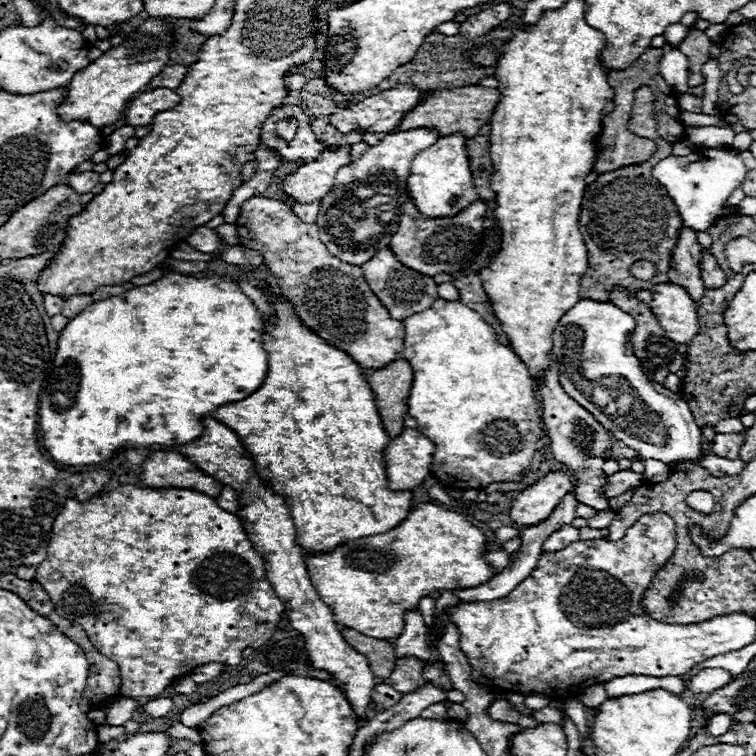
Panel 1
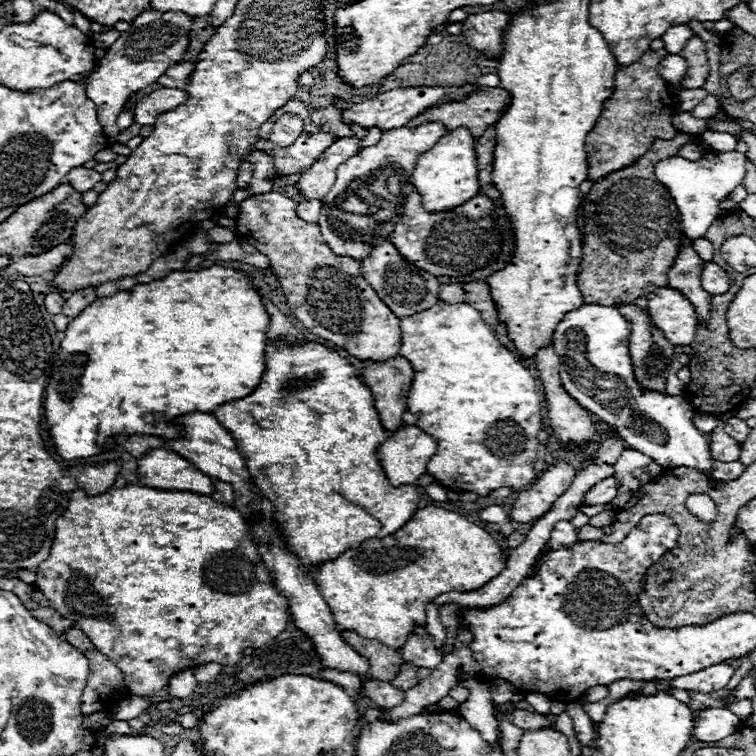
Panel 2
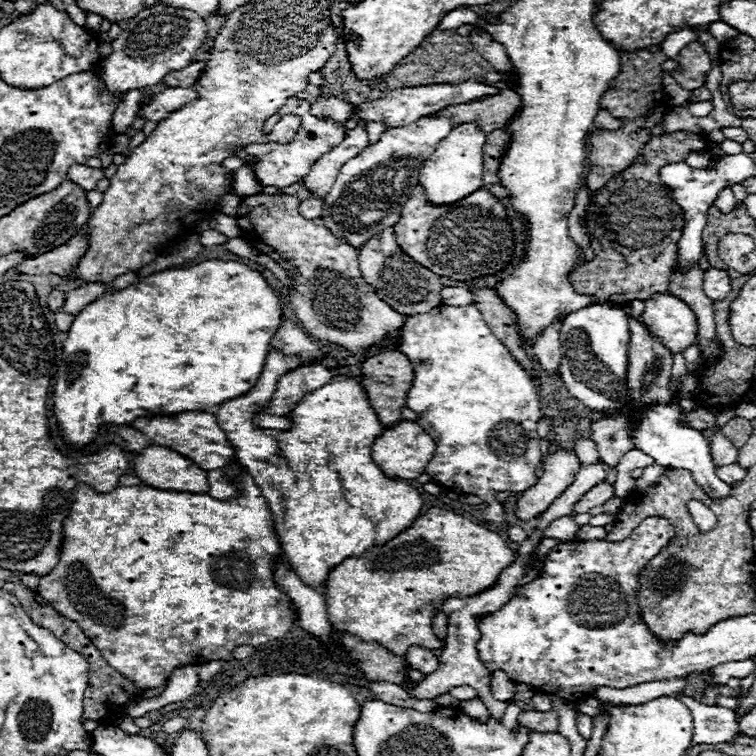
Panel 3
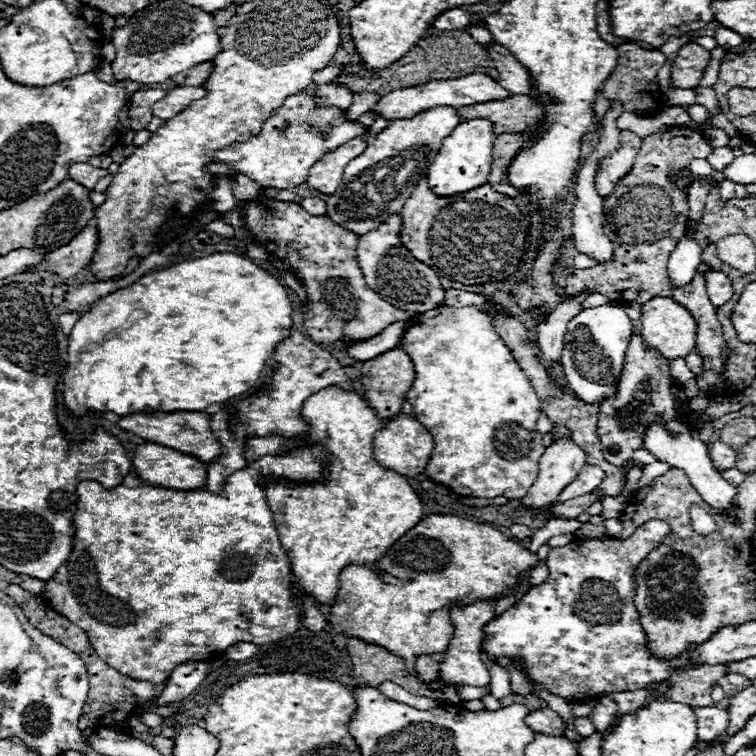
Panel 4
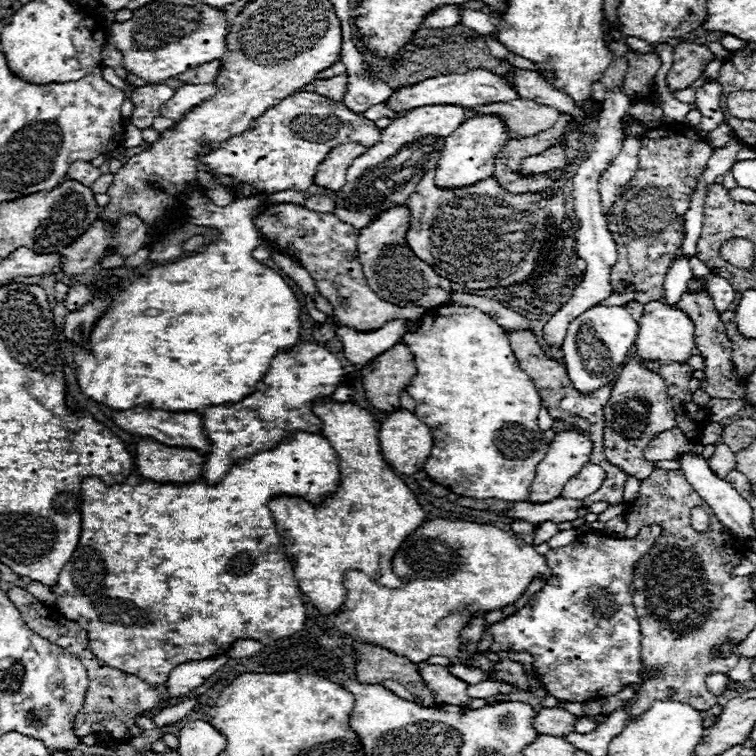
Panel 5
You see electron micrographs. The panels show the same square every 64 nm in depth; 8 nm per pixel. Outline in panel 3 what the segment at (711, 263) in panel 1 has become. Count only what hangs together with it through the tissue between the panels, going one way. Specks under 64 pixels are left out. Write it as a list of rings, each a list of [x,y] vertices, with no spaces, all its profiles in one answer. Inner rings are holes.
[[[708,268],[704,272],[704,292],[710,296],[712,302],[716,300],[724,300],[730,292],[730,276],[724,270],[716,270],[716,268]]]

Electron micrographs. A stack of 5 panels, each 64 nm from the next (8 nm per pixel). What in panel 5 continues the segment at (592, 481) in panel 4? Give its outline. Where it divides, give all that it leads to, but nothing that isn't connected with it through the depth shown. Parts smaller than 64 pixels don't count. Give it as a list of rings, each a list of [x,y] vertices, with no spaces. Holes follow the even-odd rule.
[[[588,462],[582,470],[580,476],[574,476],[562,492],[562,498],[574,498],[574,500],[584,500],[586,496],[598,492],[598,488],[602,486],[602,482],[606,480],[604,470],[598,464]]]

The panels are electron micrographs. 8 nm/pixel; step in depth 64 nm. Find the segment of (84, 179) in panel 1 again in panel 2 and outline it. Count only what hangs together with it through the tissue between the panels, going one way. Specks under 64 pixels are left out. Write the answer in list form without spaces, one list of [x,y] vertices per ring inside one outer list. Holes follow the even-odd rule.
[[[72,168],[72,172],[68,172],[66,176],[66,182],[72,184],[78,192],[86,192],[86,190],[92,190],[96,182],[102,180],[102,174],[96,172],[96,170],[88,170],[88,168]]]

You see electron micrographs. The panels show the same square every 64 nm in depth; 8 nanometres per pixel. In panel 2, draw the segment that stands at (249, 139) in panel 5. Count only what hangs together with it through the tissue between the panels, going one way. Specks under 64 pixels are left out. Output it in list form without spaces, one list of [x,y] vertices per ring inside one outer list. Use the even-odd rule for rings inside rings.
[[[290,100],[286,106],[278,108],[276,114],[272,114],[272,120],[266,120],[266,122],[260,126],[260,136],[262,136],[262,140],[256,144],[256,150],[262,150],[262,152],[266,152],[268,156],[274,158],[274,176],[272,176],[272,182],[276,180],[278,174],[280,174],[280,176],[288,176],[288,174],[296,174],[296,172],[308,170],[308,168],[320,158],[320,154],[326,152],[326,150],[338,140],[334,134],[324,132],[320,126],[316,126],[316,124],[310,120],[310,114],[308,114],[306,104],[300,102],[300,100]],[[284,114],[298,114],[298,116],[304,120],[304,132],[296,138],[294,144],[290,144],[290,146],[286,146],[286,148],[280,148],[280,146],[274,146],[272,142],[268,142],[266,138],[268,138],[268,134],[270,134],[270,130],[272,130],[272,124],[274,124],[280,116],[284,116]]]

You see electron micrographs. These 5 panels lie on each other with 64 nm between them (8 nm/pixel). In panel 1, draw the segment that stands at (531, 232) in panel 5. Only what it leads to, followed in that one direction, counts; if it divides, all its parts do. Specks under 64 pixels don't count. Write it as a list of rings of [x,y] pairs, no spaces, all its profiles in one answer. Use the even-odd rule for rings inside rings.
[[[408,198],[408,202],[404,204],[404,212],[400,216],[402,220],[398,220],[398,230],[390,240],[392,252],[396,252],[396,258],[404,266],[414,268],[416,272],[424,272],[426,276],[436,276],[440,272],[446,272],[446,274],[460,272],[472,262],[472,258],[486,244],[486,238],[488,238],[486,226],[484,226],[486,214],[488,214],[488,206],[484,200],[478,198],[456,216],[422,218],[414,202]]]

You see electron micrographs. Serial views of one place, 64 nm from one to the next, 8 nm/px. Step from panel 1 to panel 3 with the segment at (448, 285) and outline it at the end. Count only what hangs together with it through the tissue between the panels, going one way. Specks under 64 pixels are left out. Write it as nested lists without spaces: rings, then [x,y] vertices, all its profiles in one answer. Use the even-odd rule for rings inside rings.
[[[442,288],[442,304],[450,304],[450,306],[466,306],[472,304],[472,292],[464,290],[464,288]]]

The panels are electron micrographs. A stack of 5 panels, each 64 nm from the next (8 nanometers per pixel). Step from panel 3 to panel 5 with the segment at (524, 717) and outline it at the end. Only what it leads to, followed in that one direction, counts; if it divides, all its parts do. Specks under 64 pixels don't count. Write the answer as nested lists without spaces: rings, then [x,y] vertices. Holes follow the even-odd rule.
[[[540,708],[536,716],[536,730],[540,734],[550,734],[550,736],[566,736],[568,732],[574,730],[578,716],[558,710],[558,708]]]

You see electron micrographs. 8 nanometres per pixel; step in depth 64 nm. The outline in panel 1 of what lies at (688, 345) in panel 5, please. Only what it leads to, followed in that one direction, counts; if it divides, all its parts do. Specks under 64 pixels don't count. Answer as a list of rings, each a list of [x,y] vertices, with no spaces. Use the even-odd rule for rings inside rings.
[[[658,284],[652,288],[652,302],[648,304],[666,336],[672,342],[688,344],[698,332],[698,304],[676,284]]]

